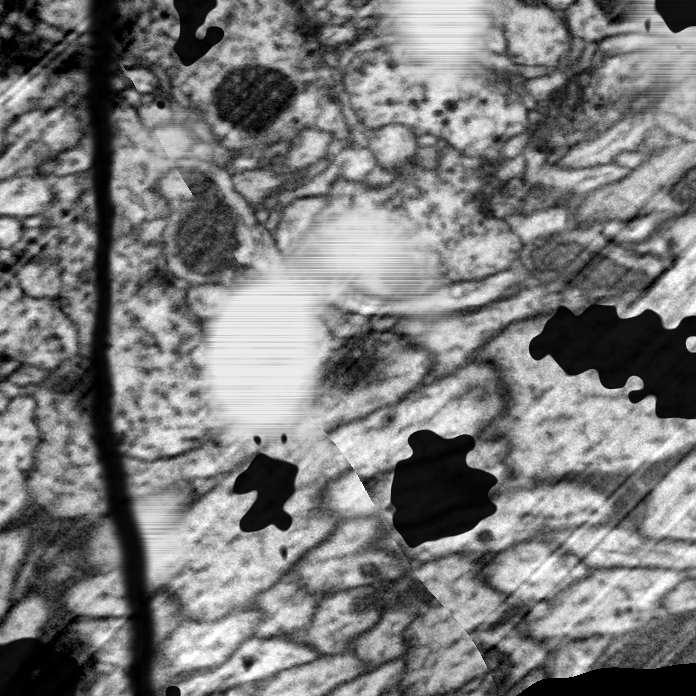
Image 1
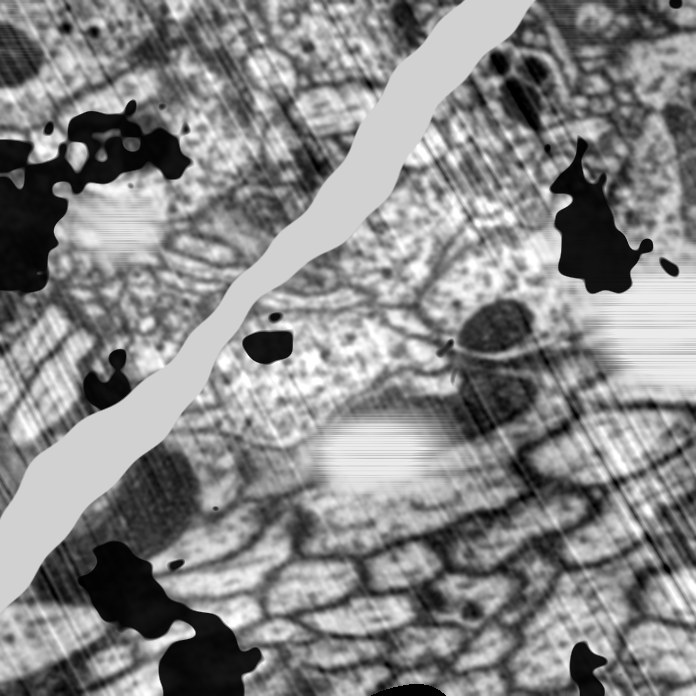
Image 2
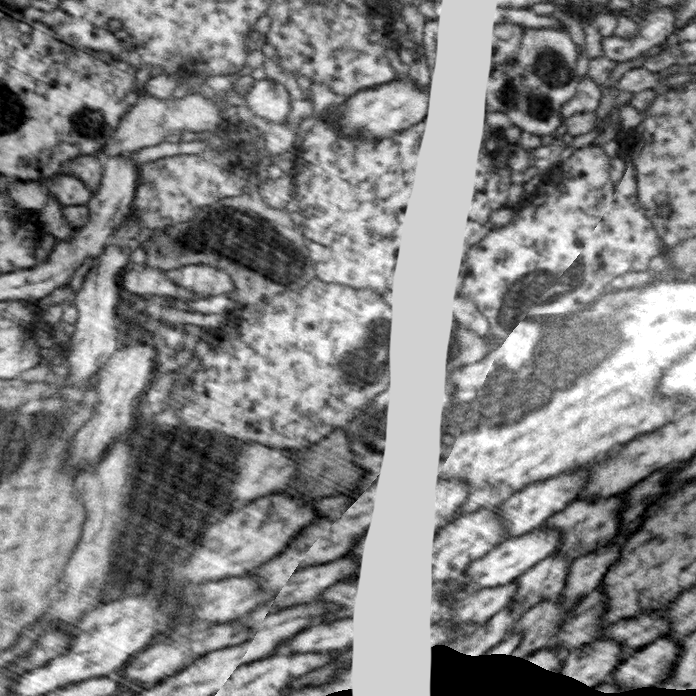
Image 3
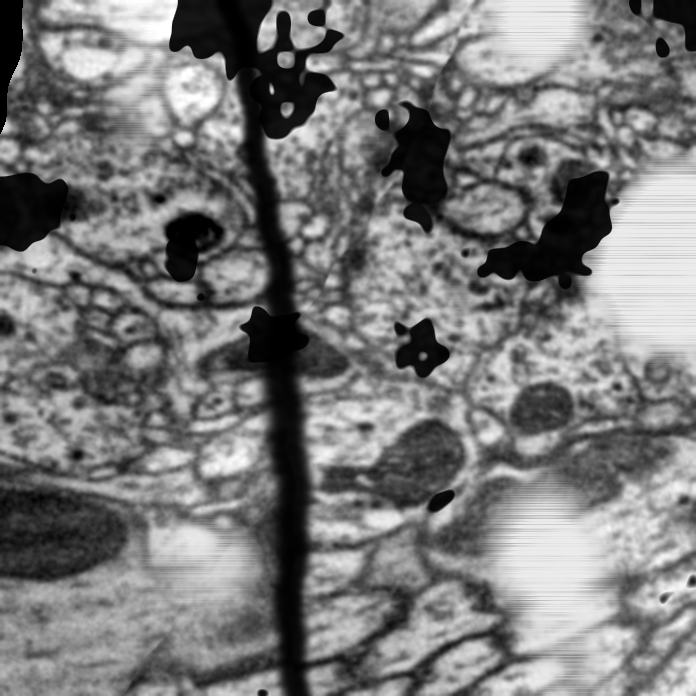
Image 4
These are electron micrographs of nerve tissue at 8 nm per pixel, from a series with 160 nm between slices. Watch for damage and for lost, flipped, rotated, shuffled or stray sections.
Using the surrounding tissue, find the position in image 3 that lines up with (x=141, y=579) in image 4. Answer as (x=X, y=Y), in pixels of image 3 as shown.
(x=80, y=478)

